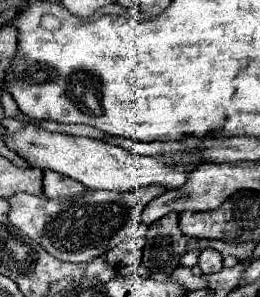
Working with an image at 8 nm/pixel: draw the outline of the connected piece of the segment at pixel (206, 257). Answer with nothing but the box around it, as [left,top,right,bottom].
[197,249,223,275]

